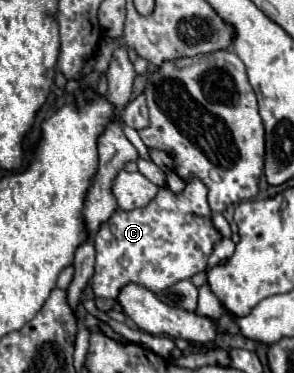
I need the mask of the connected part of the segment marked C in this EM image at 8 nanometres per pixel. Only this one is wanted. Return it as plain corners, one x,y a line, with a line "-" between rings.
188,178
182,194
172,194
160,188
158,196
144,208
130,212
114,212
96,234
96,266
90,280
96,298
116,300
120,290
134,282
158,294
180,280
188,280
206,270
212,246
222,236
210,224
210,206
206,202
208,190
200,180

